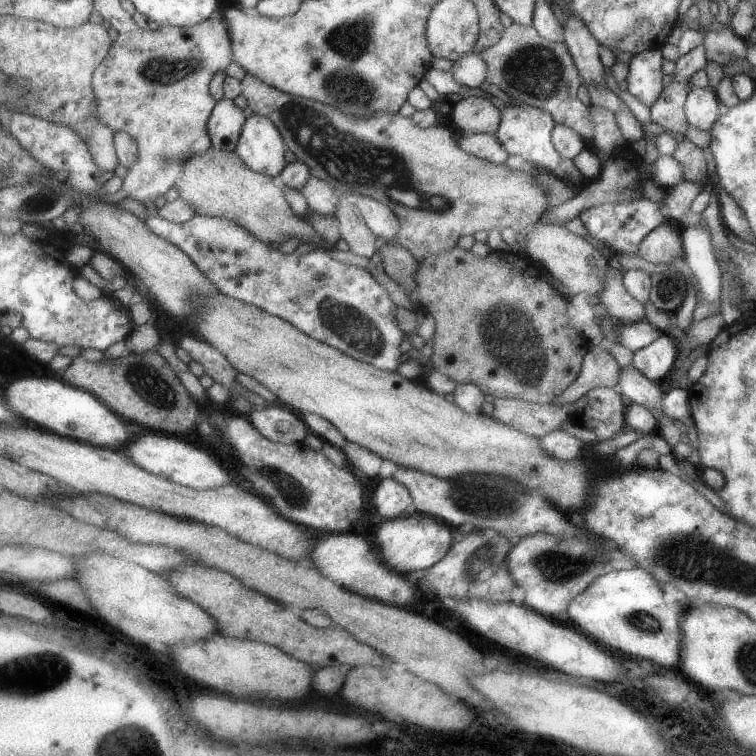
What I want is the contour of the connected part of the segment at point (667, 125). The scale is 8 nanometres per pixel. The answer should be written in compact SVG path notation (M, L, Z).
M671 82L667 87L663 87L657 102L649 109L652 122L680 139L683 138L688 125L684 115L684 100L687 93L687 85Z

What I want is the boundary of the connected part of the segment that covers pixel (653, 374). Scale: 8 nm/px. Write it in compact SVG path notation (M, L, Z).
M663 333L656 341L633 353L632 366L646 379L661 382L672 375L677 353L676 341Z

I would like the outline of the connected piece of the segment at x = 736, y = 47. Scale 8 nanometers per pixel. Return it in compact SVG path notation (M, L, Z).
M715 20L704 34L702 45L705 58L717 62L721 67L731 60L745 60L748 49L745 40Z

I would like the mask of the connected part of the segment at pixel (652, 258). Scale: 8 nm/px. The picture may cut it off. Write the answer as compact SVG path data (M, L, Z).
M663 221L637 245L636 253L648 263L670 264L682 250L681 229L676 222Z

